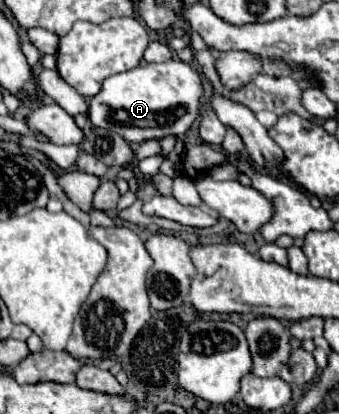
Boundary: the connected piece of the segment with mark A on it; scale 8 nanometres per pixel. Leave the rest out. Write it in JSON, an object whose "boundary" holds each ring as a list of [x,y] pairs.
{"boundary":[[[171,57],[165,63],[147,63],[105,79],[103,89],[89,101],[87,115],[95,127],[117,131],[131,143],[169,135],[183,137],[199,115],[201,95],[203,83],[199,73],[179,57]]]}

